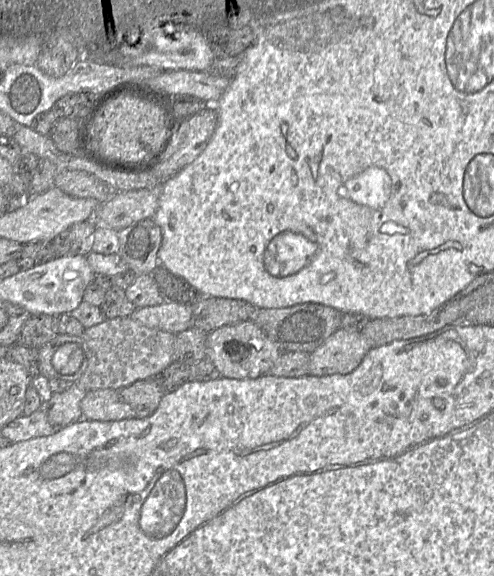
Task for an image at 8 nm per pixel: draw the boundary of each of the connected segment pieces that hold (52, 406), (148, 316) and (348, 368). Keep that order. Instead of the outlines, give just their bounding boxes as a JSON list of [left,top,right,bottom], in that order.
[[41,384,86,430],[130,302,193,334],[309,328,371,376]]

